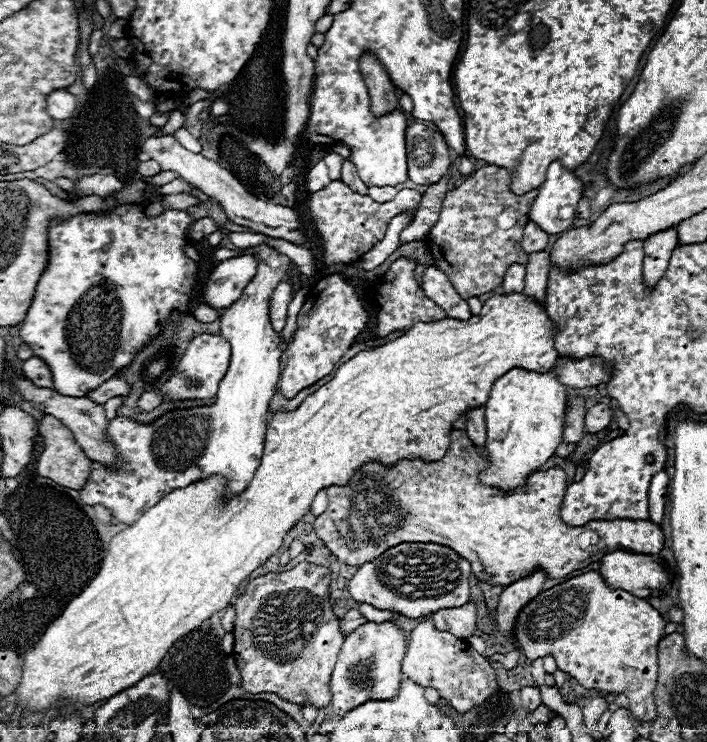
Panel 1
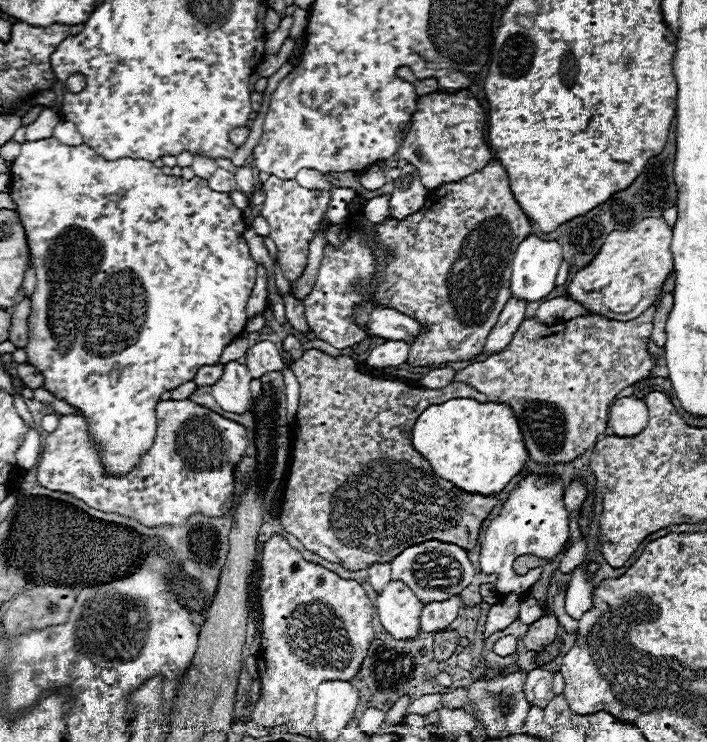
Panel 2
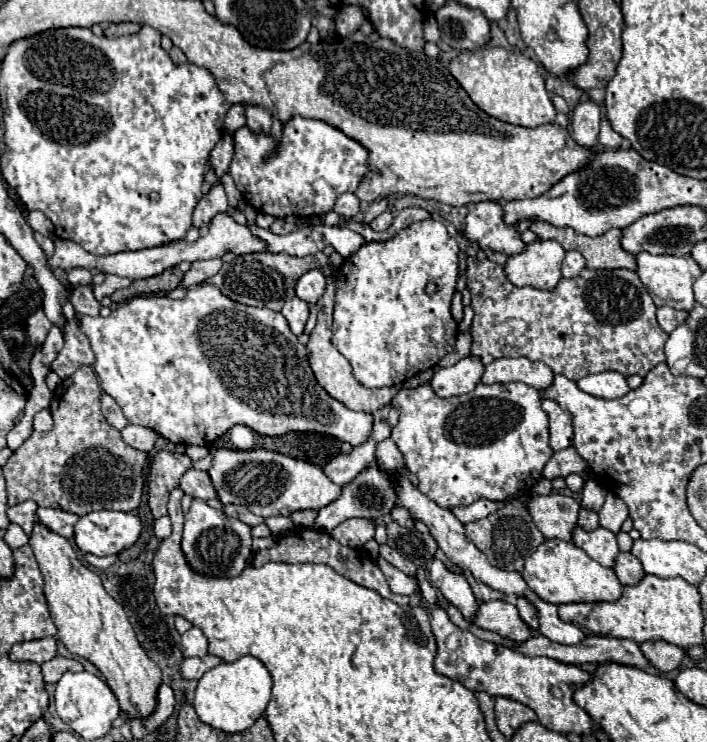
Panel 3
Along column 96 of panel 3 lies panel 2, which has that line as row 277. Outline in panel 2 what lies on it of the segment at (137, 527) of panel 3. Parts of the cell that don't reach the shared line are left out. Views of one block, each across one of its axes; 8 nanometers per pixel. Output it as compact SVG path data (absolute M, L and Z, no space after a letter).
M536 234L528 236L516 248L516 254L512 260L512 282L510 282L512 296L518 300L526 300L526 302L538 302L538 300L546 298L556 286L554 280L556 280L560 264L562 264L562 246L558 242L554 242L554 240L546 242Z

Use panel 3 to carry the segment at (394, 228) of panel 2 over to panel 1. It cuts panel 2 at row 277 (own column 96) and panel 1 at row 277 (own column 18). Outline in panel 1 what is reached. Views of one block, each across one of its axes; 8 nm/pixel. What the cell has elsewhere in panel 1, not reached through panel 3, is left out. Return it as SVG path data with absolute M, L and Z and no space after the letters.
M494 164L474 170L458 188L446 192L438 222L428 232L428 250L434 266L438 266L456 292L468 300L486 294L502 284L510 264L526 264L528 254L522 252L522 232L528 222L528 212L538 196L538 190L516 196L508 190L510 174Z

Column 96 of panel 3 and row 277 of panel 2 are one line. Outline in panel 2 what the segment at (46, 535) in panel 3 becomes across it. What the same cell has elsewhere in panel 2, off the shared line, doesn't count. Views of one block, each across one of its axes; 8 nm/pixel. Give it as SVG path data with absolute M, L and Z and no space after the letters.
M646 218L626 232L614 230L600 254L580 270L568 286L568 298L584 304L590 314L610 320L632 320L662 296L666 278L674 272L674 256L670 252L672 226L664 218Z

